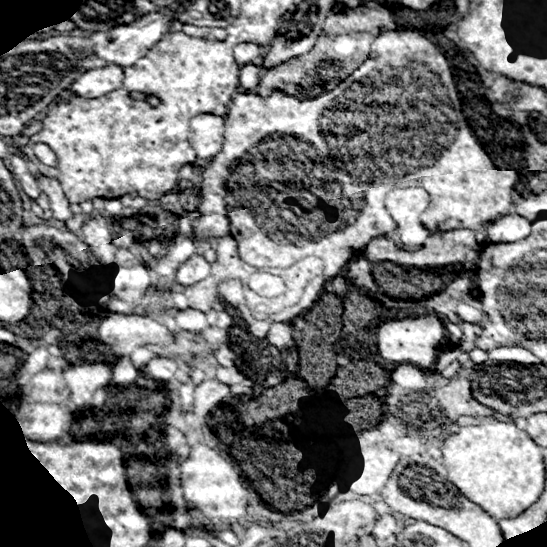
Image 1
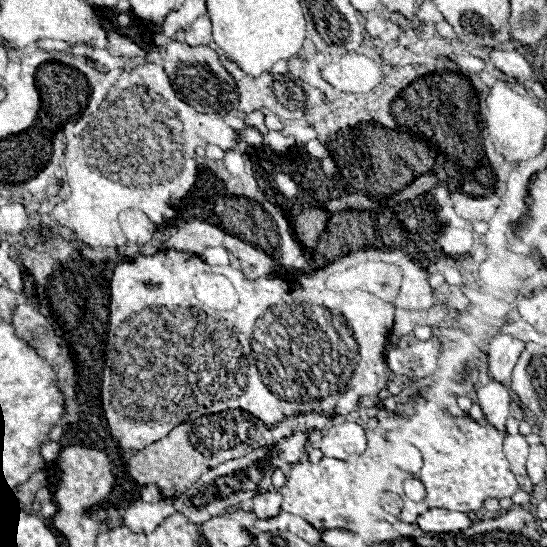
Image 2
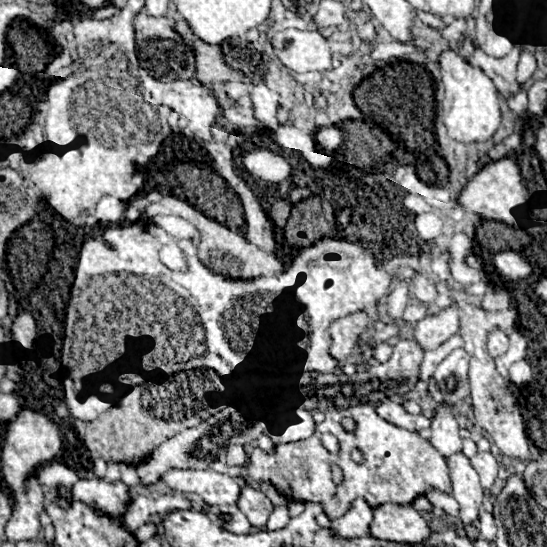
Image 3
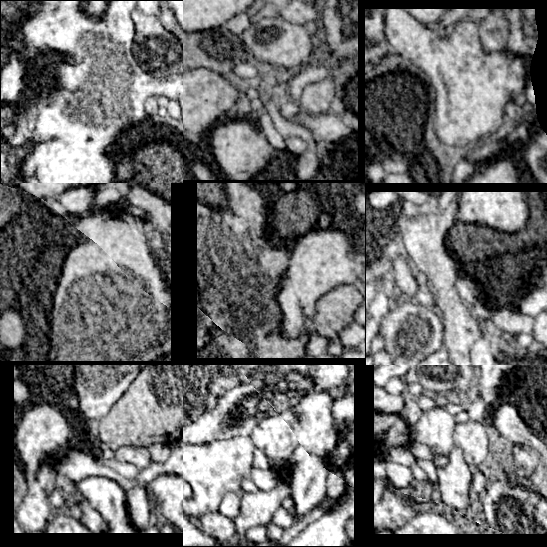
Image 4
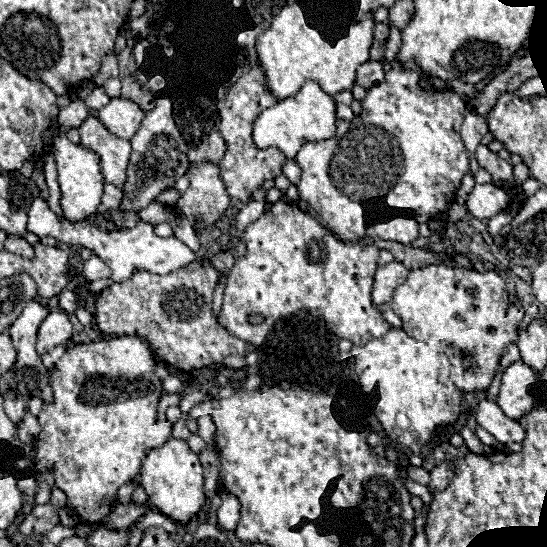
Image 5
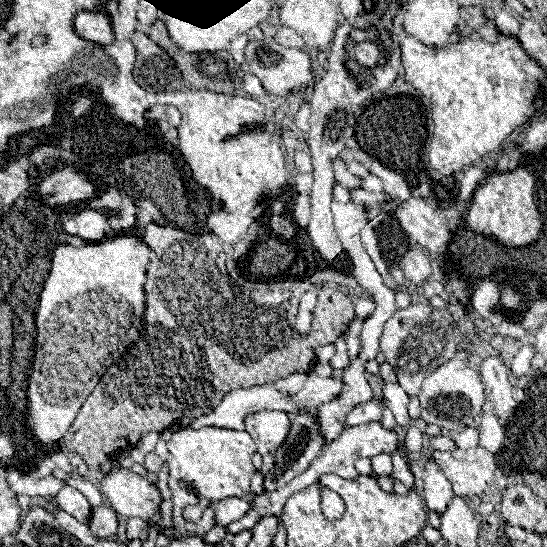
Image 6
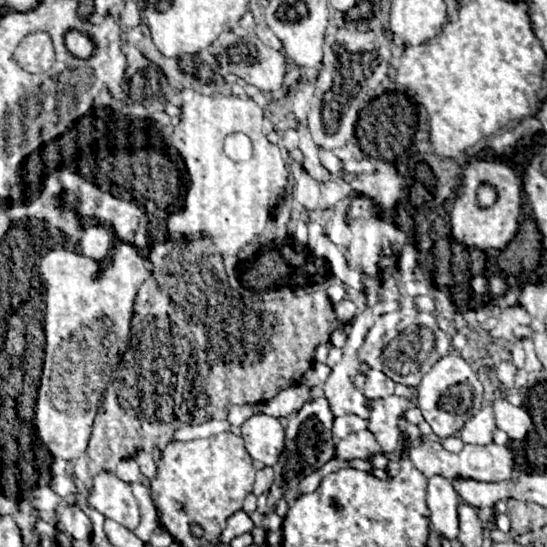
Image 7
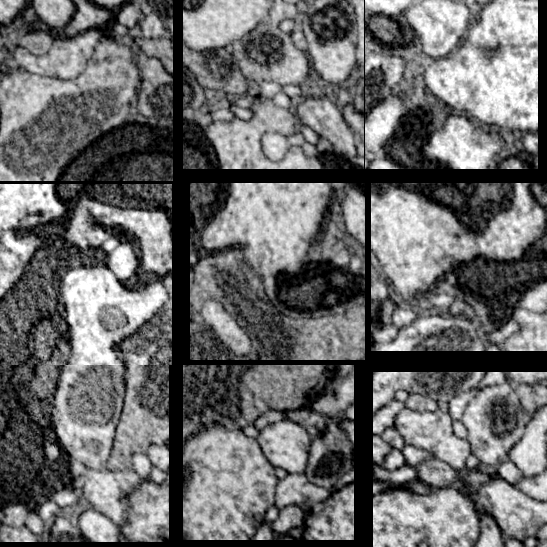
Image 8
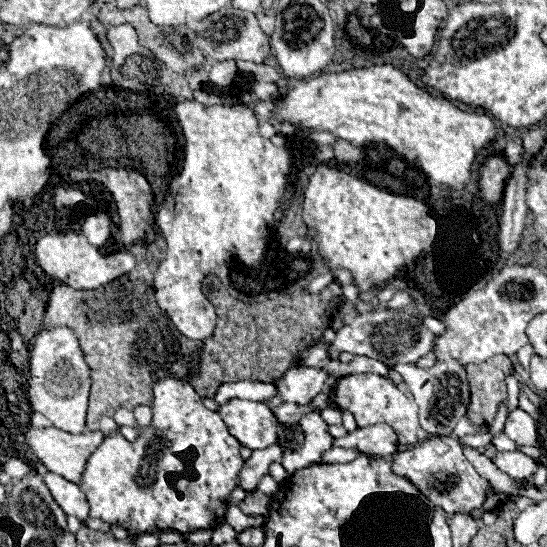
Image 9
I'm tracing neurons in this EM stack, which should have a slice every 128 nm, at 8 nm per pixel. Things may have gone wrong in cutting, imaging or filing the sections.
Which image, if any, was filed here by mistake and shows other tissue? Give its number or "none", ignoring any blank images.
5

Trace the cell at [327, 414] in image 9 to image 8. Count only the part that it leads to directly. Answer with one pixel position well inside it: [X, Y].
[395, 461]

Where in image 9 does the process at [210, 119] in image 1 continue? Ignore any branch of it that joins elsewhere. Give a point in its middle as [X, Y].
[252, 423]

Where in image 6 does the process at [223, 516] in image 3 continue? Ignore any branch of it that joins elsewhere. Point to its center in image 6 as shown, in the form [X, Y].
[217, 536]

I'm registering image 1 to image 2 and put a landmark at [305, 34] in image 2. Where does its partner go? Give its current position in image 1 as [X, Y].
[451, 472]

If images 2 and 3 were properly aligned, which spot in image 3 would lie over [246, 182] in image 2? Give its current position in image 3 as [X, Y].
[223, 157]

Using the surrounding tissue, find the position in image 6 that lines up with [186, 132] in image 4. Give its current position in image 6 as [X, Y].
[196, 155]

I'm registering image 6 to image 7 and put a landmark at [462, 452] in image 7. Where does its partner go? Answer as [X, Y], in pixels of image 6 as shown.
[459, 454]

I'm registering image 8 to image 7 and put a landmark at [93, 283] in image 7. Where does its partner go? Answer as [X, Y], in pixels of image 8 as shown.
[121, 298]

